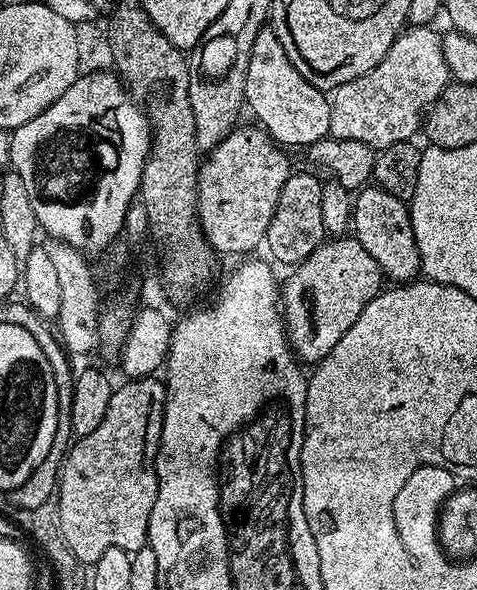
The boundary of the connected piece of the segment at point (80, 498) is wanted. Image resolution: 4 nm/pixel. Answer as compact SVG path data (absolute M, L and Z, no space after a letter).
M159 377L134 378L117 385L110 396L110 408L102 424L90 436L76 438L64 454L64 466L58 479L58 503L61 532L70 551L83 564L95 564L106 548L122 548L129 552L142 549L148 541L150 512L158 496L160 479L156 476L156 453L164 423L164 405L168 391Z

